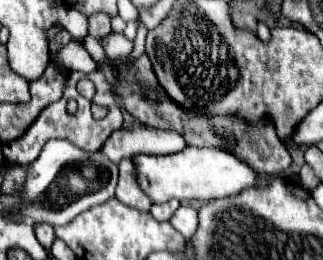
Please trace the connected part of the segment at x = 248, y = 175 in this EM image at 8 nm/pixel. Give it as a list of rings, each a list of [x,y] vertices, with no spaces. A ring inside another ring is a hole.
[[[191,148],[167,156],[133,156],[137,170],[137,180],[143,192],[151,198],[153,204],[163,204],[171,198],[177,200],[213,200],[239,194],[241,190],[255,184],[257,172],[253,172],[245,162],[235,158],[231,152],[219,148]]]

